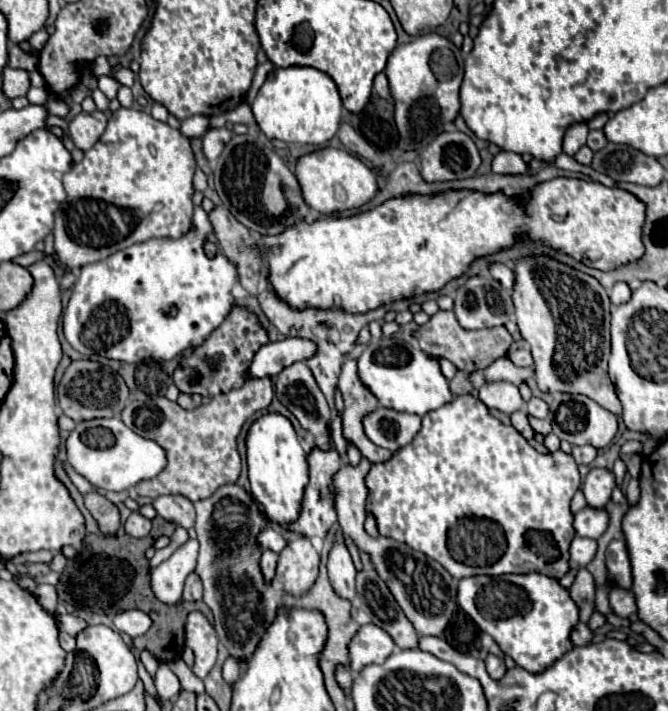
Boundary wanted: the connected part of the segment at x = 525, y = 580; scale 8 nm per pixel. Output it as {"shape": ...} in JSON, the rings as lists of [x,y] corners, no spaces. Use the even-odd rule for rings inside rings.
{"shape":[[[536,572],[470,576],[458,582],[456,598],[476,626],[484,634],[490,634],[500,650],[528,672],[542,672],[546,664],[552,664],[572,648],[570,630],[578,624],[578,608],[558,580]]]}

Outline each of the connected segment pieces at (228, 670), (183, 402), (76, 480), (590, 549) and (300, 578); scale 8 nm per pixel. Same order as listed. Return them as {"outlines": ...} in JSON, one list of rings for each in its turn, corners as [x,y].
{"outlines":[[[[228,658],[228,660],[224,662],[224,668],[222,668],[222,678],[224,678],[228,684],[234,684],[234,682],[240,678],[240,664],[238,664],[238,660]]],[[[180,392],[180,396],[178,396],[178,400],[176,400],[176,402],[178,402],[182,408],[192,410],[192,408],[200,406],[202,398],[200,398],[200,396],[194,396],[194,394],[182,394],[182,392]]],[[[68,463],[64,465],[64,468],[73,484],[82,494],[86,494],[94,490],[93,486],[84,477],[76,473]]],[[[576,536],[576,538],[572,540],[572,546],[570,546],[570,560],[572,560],[574,564],[588,566],[588,564],[592,562],[592,558],[596,556],[596,550],[598,550],[598,542],[596,542],[596,540]]],[[[275,523],[271,525],[288,540],[284,550],[280,552],[276,578],[278,578],[278,582],[282,582],[282,586],[288,594],[300,596],[314,584],[314,580],[318,576],[320,558],[306,538],[297,538],[285,526]]]]}

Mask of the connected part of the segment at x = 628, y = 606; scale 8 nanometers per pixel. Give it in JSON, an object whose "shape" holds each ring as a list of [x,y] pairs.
{"shape":[[[610,588],[608,590],[608,602],[610,608],[616,616],[620,618],[628,618],[630,614],[636,612],[636,604],[634,604],[634,594],[630,590],[622,590],[622,588]]]}

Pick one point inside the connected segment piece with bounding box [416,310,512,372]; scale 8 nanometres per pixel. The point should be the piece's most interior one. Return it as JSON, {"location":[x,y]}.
{"location":[469,350]}

